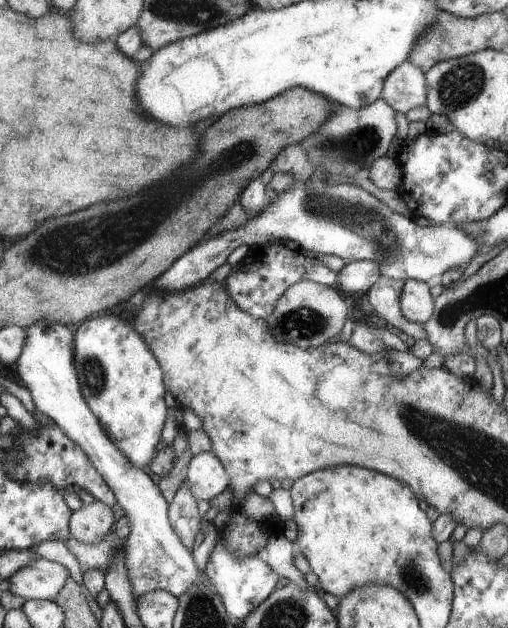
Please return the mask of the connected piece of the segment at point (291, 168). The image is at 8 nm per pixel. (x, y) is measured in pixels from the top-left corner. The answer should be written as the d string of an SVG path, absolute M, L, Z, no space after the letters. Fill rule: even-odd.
M301 143L291 144L285 148L270 165L271 171L274 174L286 173L292 176L299 182L305 183L311 174L314 172L315 167L308 161L306 149L303 148Z

